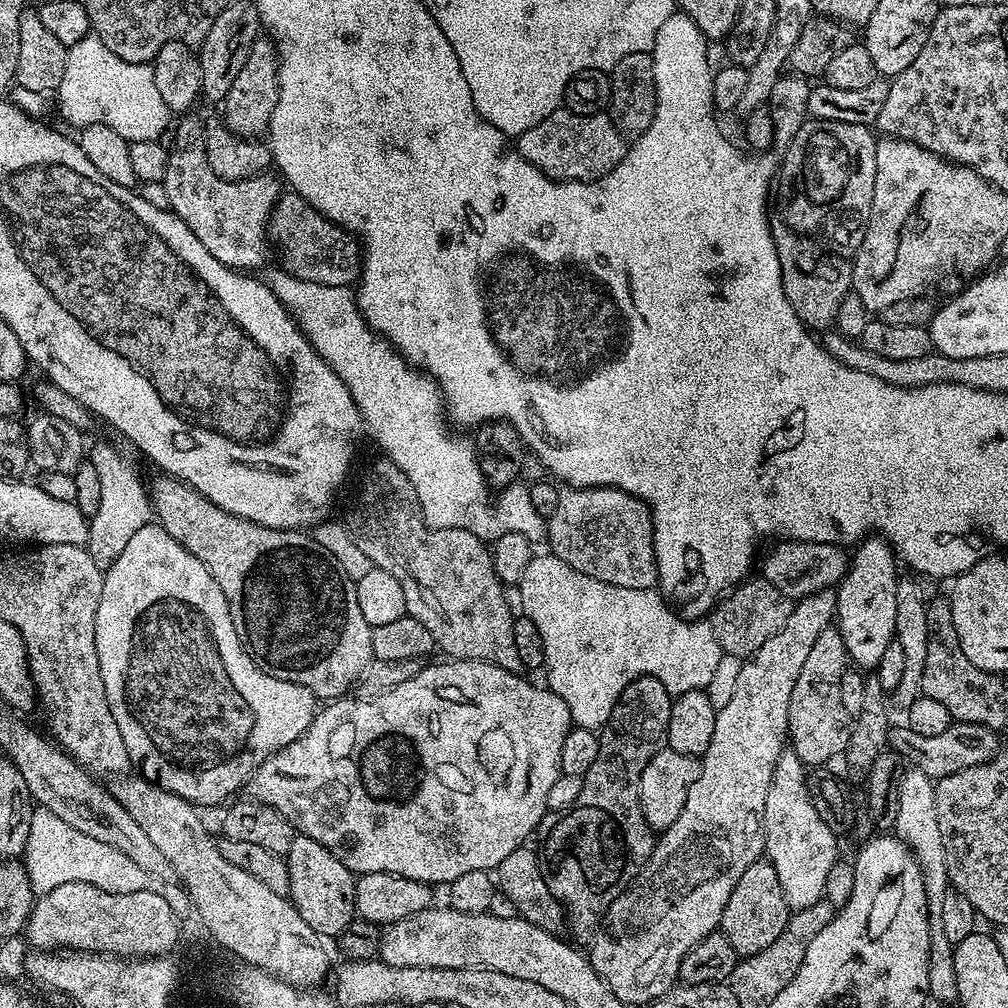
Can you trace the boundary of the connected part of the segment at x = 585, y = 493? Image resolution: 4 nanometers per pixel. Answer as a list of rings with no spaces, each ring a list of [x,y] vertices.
[[[565,487],[558,498],[558,508],[546,520],[548,525],[547,543],[552,543],[551,555],[562,558],[566,566],[574,566],[578,574],[586,574],[590,578],[598,578],[598,582],[606,582],[610,586],[626,586],[630,590],[646,590],[656,588],[656,559],[654,558],[654,538],[652,537],[652,512],[634,494],[626,494],[621,488],[569,488]]]

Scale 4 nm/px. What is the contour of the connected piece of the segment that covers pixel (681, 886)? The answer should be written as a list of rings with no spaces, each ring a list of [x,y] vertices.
[[[833,589],[804,596],[793,603],[786,626],[782,626],[774,638],[766,638],[759,650],[741,663],[744,665],[736,672],[728,701],[716,709],[714,734],[700,760],[698,778],[694,786],[690,786],[690,794],[686,794],[682,814],[678,814],[671,826],[659,833],[656,848],[646,866],[633,878],[632,885],[614,898],[599,932],[592,937],[590,959],[593,970],[606,981],[614,995],[629,1006],[651,1005],[653,1000],[677,983],[682,958],[686,958],[688,951],[702,942],[702,938],[719,929],[722,910],[726,910],[726,902],[730,902],[730,894],[734,886],[738,886],[738,878],[742,878],[750,862],[765,855],[766,794],[774,778],[774,766],[786,750],[790,694],[818,634],[833,627],[835,620],[836,593]]]

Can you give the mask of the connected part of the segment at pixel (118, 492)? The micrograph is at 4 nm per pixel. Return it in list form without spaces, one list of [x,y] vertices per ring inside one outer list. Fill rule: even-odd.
[[[108,444],[91,445],[90,463],[98,470],[98,478],[102,485],[102,502],[98,506],[98,514],[90,517],[88,522],[88,553],[101,566],[112,564],[126,550],[130,538],[142,530],[153,519],[152,498],[149,489],[140,481],[140,476],[124,461],[122,453]]]

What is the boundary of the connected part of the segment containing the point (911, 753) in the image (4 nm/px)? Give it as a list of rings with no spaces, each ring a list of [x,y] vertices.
[[[953,722],[942,734],[930,734],[929,736],[918,734],[913,728],[907,726],[893,727],[888,733],[887,747],[897,757],[905,756],[911,767],[922,770],[935,782],[950,774],[958,774],[958,770],[970,770],[970,766],[990,762],[1000,751],[1002,740],[997,732],[981,724]]]

